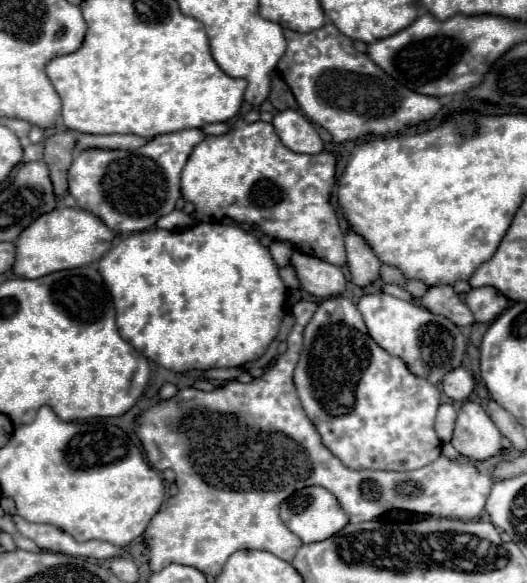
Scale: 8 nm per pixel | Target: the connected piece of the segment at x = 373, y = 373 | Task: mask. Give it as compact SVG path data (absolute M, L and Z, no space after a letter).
M342 295L324 299L306 325L300 361L294 371L294 385L302 409L316 425L322 443L350 469L410 471L440 457L440 439L434 433L434 417L440 405L438 387L412 375L402 359L380 349L368 335L356 305Z

